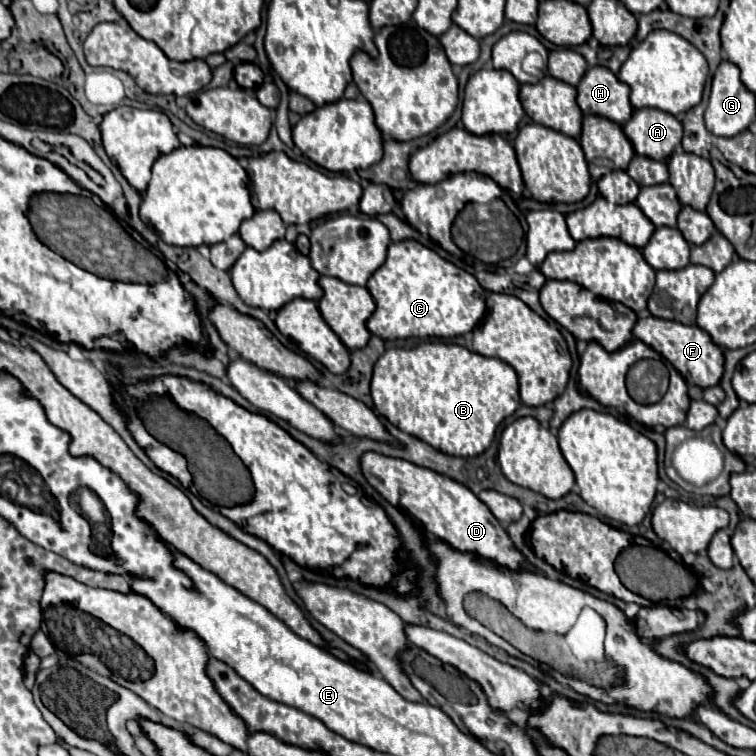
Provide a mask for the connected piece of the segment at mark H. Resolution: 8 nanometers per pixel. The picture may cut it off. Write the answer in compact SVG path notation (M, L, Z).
M593 66L585 72L577 86L577 104L583 114L605 116L617 124L625 124L633 114L629 86L605 66Z

